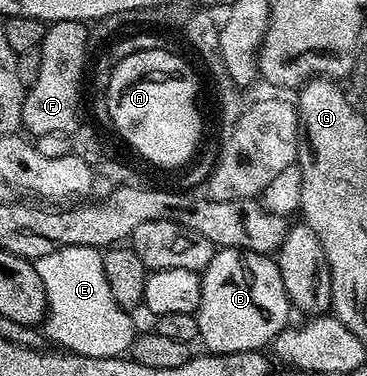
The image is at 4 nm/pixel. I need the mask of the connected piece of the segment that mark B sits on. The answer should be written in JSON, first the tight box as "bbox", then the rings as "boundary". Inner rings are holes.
{"bbox":[195,248,291,353],"boundary":[[[222,248],[214,251],[211,262],[201,273],[201,301],[195,313],[200,343],[205,343],[210,353],[256,352],[272,345],[274,338],[285,331],[290,323],[289,312],[291,313],[289,295],[283,286],[276,259],[272,255],[248,252],[242,248]]]}

